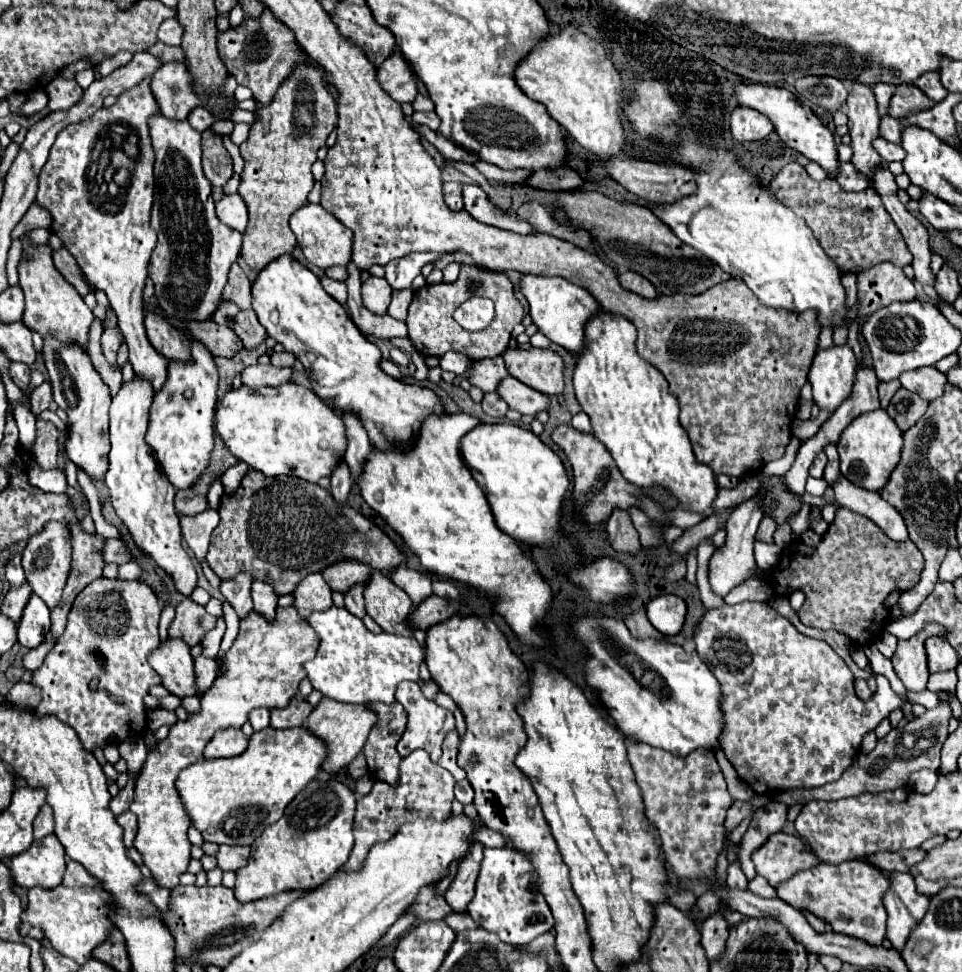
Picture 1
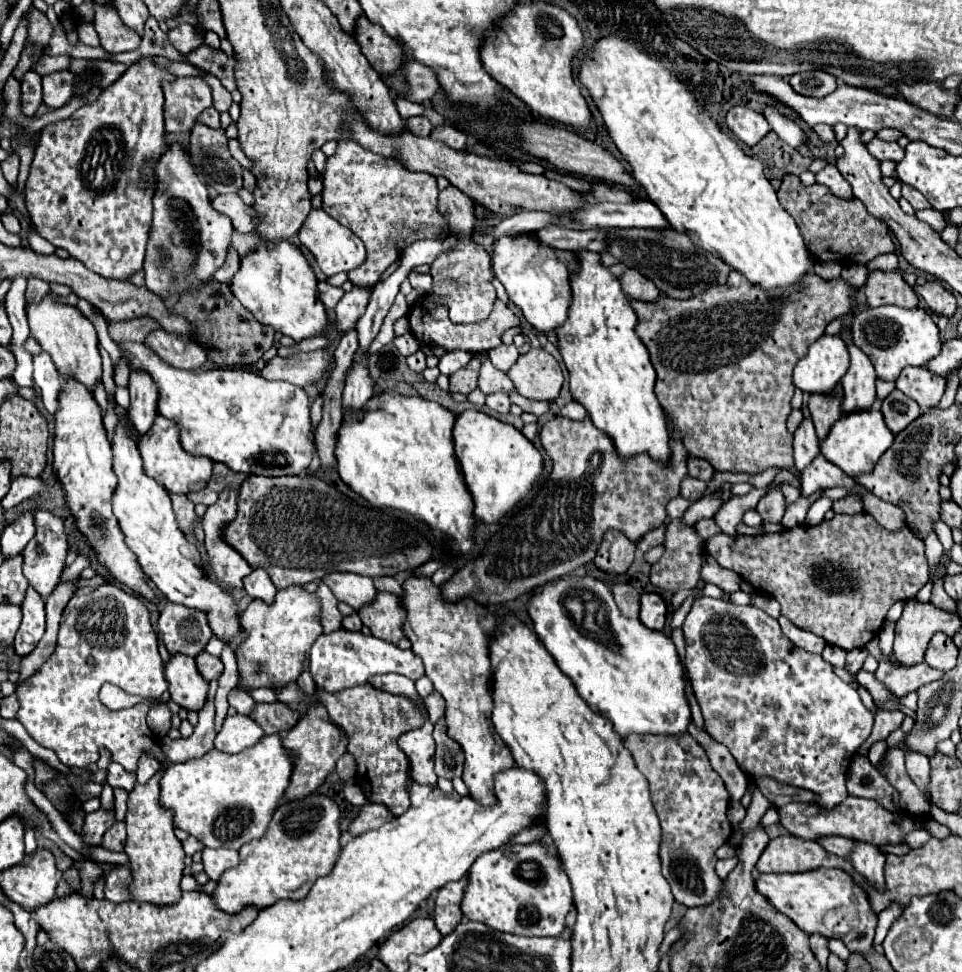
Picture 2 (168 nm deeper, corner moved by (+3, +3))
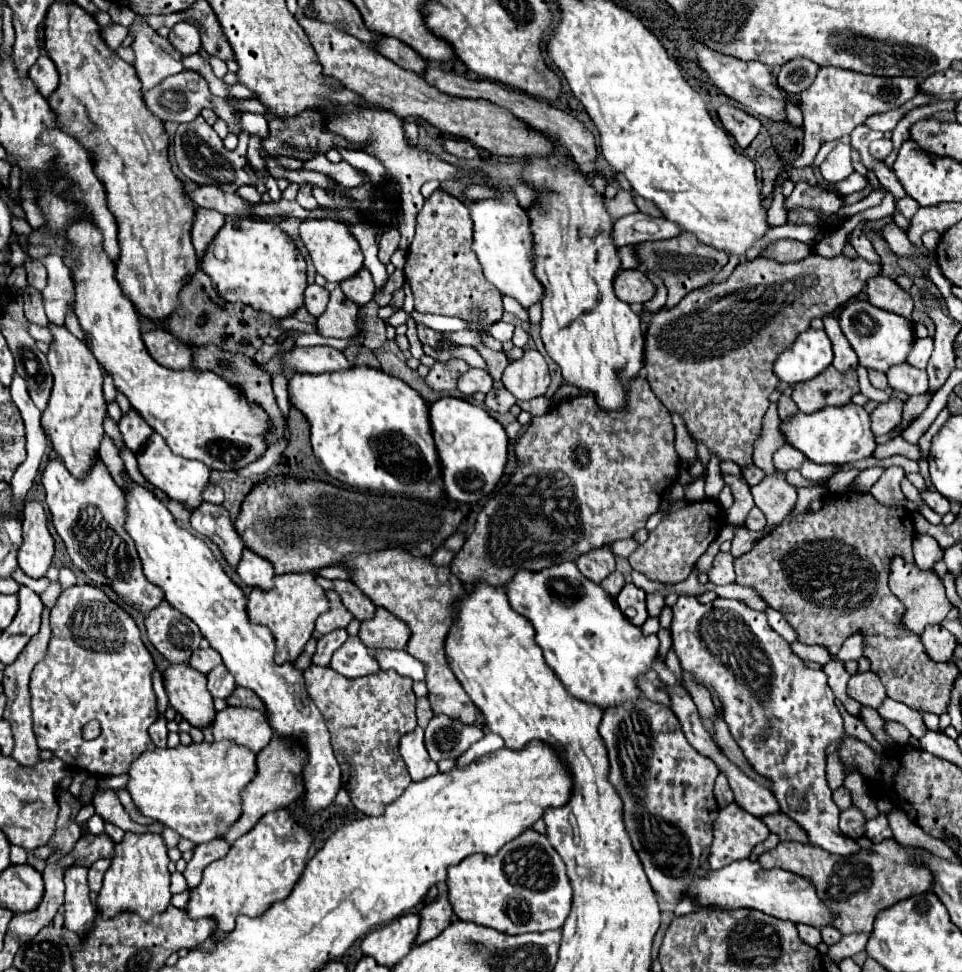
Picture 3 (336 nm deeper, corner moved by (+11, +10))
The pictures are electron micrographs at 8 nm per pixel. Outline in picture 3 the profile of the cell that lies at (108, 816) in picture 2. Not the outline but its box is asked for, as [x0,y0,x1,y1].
[64,866,96,932]

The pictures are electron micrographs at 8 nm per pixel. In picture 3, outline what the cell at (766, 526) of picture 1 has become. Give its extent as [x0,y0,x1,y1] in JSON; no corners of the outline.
[752,472,796,530]

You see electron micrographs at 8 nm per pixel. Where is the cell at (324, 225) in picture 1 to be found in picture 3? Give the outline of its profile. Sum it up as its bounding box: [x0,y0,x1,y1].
[300,220,364,282]

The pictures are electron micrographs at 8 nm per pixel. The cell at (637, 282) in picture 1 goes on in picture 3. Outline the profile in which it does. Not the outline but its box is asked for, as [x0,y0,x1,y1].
[614,270,656,304]

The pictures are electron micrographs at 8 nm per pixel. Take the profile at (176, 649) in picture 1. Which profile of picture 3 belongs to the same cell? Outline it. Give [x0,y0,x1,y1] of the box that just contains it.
[164,664,216,728]

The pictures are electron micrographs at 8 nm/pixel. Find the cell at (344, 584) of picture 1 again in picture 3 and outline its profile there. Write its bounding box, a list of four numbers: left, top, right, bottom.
[334,580,376,622]

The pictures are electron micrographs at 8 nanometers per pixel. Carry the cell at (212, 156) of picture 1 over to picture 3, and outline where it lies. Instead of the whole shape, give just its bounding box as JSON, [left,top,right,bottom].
[174,116,256,192]

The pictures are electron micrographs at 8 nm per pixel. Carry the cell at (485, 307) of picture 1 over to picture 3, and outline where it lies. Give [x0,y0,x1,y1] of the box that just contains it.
[404,188,504,338]

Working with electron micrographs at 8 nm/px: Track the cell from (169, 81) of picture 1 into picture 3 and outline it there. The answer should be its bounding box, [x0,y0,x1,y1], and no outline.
[144,70,242,134]

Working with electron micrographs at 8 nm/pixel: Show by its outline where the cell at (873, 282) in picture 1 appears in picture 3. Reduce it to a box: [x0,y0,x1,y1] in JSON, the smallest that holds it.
[864,276,914,320]

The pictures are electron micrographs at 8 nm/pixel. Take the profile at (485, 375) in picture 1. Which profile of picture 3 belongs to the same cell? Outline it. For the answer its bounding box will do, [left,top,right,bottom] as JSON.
[424,358,470,390]

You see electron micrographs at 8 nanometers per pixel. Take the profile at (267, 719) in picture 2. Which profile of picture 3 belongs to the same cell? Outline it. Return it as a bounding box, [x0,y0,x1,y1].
[226,686,264,710]

